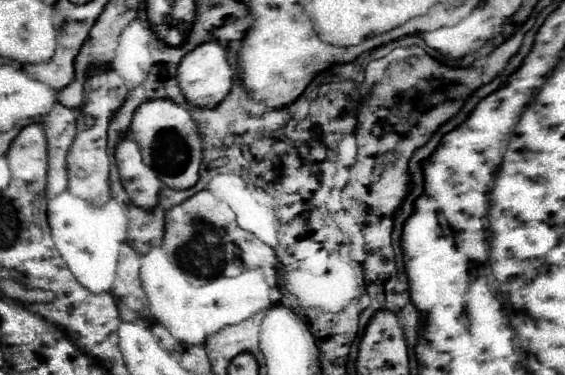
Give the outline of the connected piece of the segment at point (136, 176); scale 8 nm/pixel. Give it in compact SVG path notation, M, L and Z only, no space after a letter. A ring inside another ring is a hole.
M130 136L118 144L116 160L122 176L122 186L128 192L132 204L140 208L154 208L164 184L158 180L156 172L142 162L138 144L134 144Z

